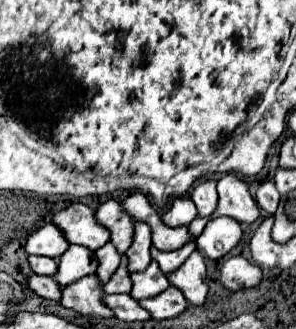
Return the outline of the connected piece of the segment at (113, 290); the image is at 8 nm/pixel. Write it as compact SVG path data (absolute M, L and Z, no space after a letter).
M126 258L122 260L122 264L118 266L118 270L114 272L114 276L104 284L104 294L128 294L130 288L132 288L132 282L130 282L130 272L126 270Z

